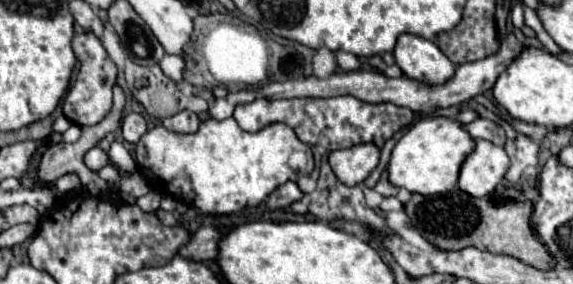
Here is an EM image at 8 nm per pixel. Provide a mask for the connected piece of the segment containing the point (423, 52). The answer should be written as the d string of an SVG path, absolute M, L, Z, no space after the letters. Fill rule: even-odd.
M414 34L398 36L394 58L408 78L430 82L430 86L438 86L438 82L448 82L456 70L436 42Z

